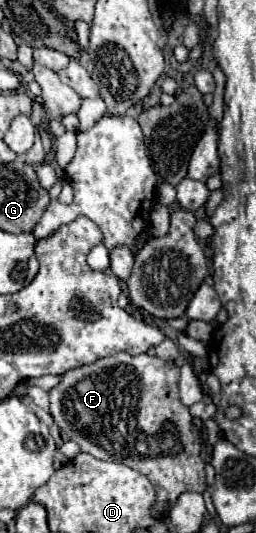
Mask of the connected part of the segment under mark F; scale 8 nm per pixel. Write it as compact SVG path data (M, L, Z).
M115 353L97 359L91 365L71 369L61 377L61 383L49 391L49 413L61 431L81 447L81 451L103 461L129 465L131 469L149 477L157 493L157 511L161 511L167 501L175 503L183 491L203 493L207 487L205 463L199 455L201 437L193 425L189 409L179 399L179 367L173 361L165 363L145 353Z

